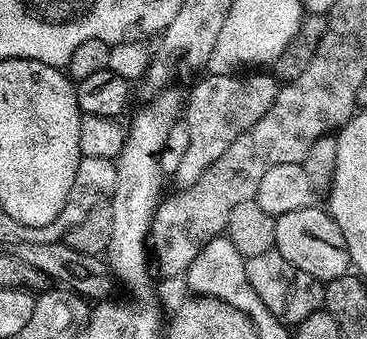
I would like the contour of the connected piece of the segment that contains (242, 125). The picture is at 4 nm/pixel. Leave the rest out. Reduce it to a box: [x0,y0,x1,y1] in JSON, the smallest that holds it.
[177,72,280,186]

